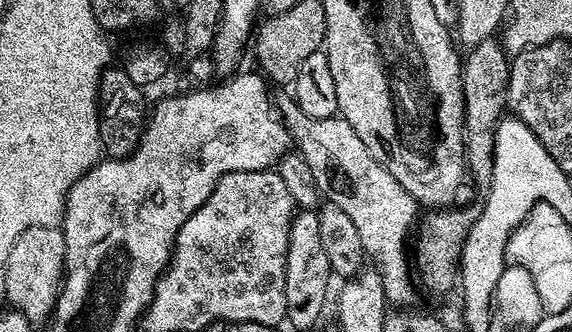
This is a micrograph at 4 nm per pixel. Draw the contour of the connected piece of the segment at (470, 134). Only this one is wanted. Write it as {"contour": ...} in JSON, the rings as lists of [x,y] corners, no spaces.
{"contour":[[[488,38],[469,50],[464,75],[464,145],[474,188],[472,211],[465,211],[462,206],[452,207],[452,215],[450,215],[450,207],[446,207],[446,215],[438,211],[438,217],[430,216],[430,219],[422,217],[416,231],[418,237],[416,253],[414,249],[414,263],[415,266],[416,263],[418,265],[425,287],[436,293],[446,293],[457,284],[460,257],[464,253],[465,241],[474,223],[481,218],[488,202],[490,186],[493,182],[494,139],[506,113],[510,73],[511,62],[507,52],[495,38]]]}

